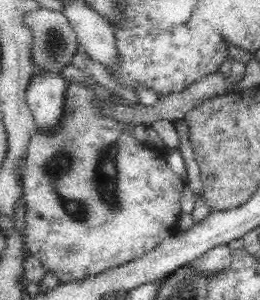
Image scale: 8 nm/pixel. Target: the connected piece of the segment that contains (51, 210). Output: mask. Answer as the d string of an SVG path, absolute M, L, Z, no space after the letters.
M73 80L66 83L68 83L68 86L64 90L62 116L60 116L58 124L52 126L50 130L38 129L31 136L27 154L24 158L21 190L23 192L22 200L25 202L24 235L27 251L38 258L46 271L54 273L60 279L61 284L94 277L101 274L104 270L111 270L132 262L154 250L164 239L176 235L178 233L176 224L181 214L179 201L185 184L174 171L170 170L166 161L154 152L154 149L136 140L133 130L131 130L132 123L118 122L115 118L103 115L103 112L101 112L102 100L96 97L91 85L81 84Z

